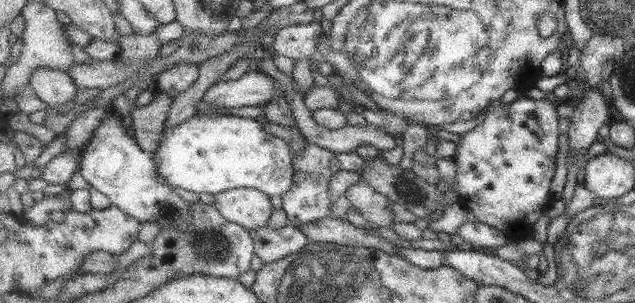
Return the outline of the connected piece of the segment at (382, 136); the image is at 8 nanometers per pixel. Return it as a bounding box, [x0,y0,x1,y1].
[251,58,398,153]

